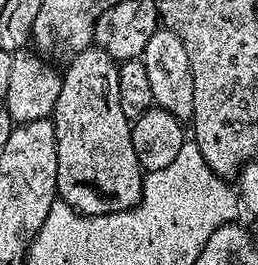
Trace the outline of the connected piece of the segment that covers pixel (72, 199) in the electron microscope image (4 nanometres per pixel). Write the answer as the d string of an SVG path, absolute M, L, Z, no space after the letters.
M91 48L80 52L80 56L76 56L65 67L62 74L62 87L60 88L60 96L54 105L53 119L54 131L56 132L56 184L58 185L57 197L61 201L69 204L71 209L77 210L80 214L89 216L100 216L101 214L115 214L116 212L124 212L131 210L133 206L138 205L142 200L142 179L144 171L140 160L136 160L136 148L132 148L132 136L130 128L131 119L124 116L124 112L120 108L120 80L118 79L119 63L115 59L110 58L97 48Z

